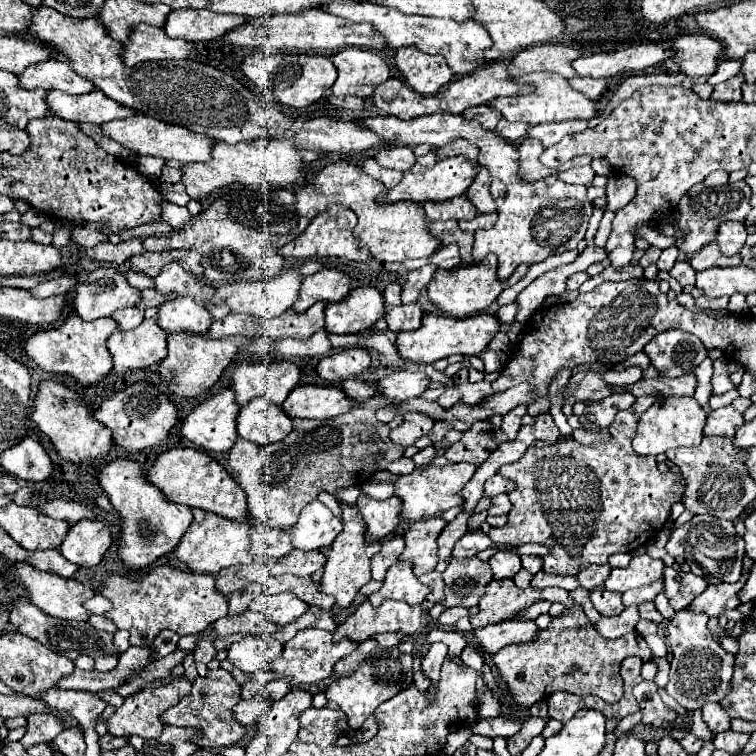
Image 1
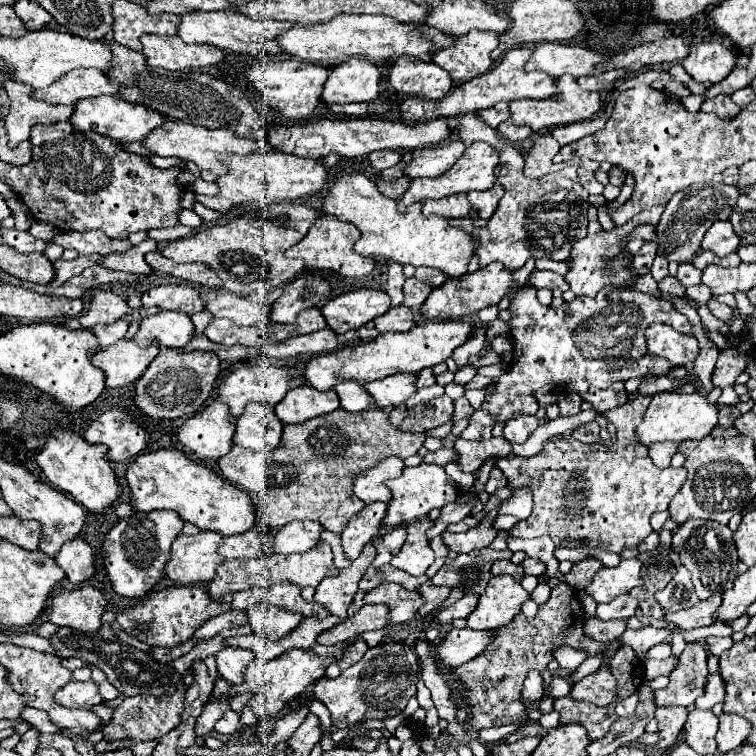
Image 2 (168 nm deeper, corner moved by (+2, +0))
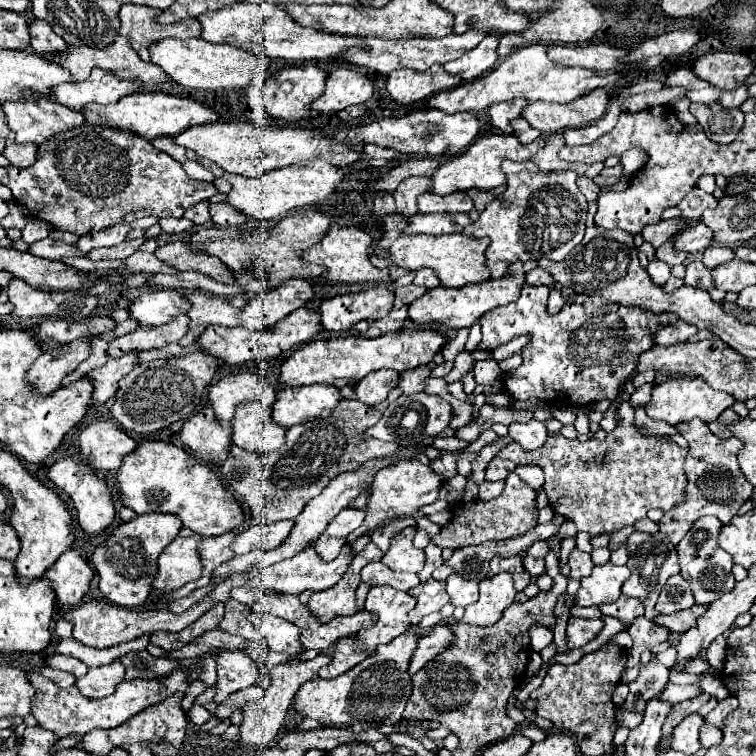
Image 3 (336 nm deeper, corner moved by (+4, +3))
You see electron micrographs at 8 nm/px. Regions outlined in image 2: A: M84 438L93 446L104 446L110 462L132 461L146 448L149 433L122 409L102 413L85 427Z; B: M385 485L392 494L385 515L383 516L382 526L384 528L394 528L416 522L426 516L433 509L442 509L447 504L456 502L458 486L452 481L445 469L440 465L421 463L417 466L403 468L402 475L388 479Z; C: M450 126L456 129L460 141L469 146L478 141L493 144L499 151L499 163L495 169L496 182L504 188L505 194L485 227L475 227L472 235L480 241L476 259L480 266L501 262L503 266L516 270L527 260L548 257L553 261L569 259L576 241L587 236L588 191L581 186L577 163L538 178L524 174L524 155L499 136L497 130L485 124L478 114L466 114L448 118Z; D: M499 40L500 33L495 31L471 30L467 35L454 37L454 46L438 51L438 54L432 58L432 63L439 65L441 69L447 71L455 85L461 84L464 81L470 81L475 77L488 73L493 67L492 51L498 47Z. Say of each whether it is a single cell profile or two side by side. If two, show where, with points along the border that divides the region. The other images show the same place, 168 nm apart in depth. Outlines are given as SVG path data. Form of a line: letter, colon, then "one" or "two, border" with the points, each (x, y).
A: one
B: one
C: one
D: one

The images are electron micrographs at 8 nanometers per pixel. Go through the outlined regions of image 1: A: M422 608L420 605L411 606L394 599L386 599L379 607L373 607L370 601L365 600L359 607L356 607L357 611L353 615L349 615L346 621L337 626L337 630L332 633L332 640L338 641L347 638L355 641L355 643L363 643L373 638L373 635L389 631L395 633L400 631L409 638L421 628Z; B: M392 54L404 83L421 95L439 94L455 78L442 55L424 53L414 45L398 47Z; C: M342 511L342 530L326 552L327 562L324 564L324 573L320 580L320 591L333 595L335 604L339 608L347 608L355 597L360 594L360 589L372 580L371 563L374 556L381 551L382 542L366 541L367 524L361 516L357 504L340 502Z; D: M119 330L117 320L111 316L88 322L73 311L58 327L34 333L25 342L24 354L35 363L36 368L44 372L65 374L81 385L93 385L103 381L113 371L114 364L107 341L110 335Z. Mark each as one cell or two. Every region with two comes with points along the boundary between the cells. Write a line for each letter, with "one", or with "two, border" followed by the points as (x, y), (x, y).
A: one
B: one
C: one
D: one

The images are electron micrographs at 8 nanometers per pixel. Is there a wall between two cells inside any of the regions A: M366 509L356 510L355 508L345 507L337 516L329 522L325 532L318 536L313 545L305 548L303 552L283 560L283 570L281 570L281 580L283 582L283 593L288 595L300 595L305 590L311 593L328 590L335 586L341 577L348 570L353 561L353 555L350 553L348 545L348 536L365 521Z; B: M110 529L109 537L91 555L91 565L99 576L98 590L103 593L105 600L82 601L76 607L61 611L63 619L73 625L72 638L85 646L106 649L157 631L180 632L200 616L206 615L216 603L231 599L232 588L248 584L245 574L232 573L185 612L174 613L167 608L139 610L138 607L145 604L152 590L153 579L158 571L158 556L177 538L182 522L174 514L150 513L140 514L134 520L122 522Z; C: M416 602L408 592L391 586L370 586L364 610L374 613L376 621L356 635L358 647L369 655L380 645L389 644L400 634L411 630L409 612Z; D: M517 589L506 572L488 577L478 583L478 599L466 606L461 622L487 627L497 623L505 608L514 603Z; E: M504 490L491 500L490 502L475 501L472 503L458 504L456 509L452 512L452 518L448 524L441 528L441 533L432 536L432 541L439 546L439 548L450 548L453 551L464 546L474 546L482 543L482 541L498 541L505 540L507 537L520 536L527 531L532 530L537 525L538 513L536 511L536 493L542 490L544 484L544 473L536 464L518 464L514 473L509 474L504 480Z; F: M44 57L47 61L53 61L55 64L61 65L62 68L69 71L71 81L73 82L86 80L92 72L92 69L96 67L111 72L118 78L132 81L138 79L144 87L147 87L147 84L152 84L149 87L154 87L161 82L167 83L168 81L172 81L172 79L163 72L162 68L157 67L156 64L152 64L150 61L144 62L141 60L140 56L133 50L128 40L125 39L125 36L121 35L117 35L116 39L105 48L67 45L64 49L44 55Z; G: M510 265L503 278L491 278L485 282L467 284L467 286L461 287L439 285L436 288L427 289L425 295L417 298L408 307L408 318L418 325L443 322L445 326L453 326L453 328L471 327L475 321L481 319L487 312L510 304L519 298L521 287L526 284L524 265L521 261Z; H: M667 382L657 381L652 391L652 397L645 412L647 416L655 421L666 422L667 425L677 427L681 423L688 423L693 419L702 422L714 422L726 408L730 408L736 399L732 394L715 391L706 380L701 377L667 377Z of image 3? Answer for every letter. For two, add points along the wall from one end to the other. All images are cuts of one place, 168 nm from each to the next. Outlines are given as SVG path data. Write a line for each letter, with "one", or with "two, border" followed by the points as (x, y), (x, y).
A: two, border (347, 545), (332, 560), (322, 558), (313, 546)
B: two, border (105, 600), (125, 607), (137, 608)
C: one
D: one
E: two, border (514, 472), (525, 484), (535, 493)
F: one
G: one
H: one

